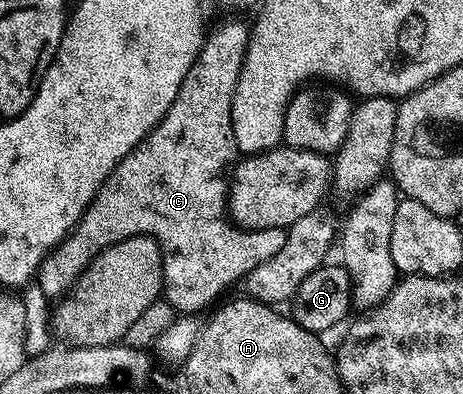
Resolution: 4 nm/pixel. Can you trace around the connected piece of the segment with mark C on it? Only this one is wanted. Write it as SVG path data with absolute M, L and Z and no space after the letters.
M228 20L205 35L202 50L194 66L190 66L186 74L178 90L178 98L170 102L170 110L166 110L166 114L158 122L158 126L150 130L148 137L134 150L130 150L130 154L126 154L122 162L118 162L116 169L109 174L90 202L83 218L44 257L38 273L42 295L60 298L71 292L76 279L92 265L94 257L102 254L102 250L106 250L111 244L129 240L132 236L151 236L160 244L160 252L164 256L168 305L180 314L200 314L207 304L215 305L231 284L236 284L239 280L241 283L248 277L254 266L262 266L266 258L274 258L274 254L282 250L282 242L286 242L285 229L247 229L237 226L229 219L229 185L225 177L224 180L220 177L224 171L229 171L230 165L238 156L232 125L232 103L238 74L244 65L249 35L249 25L239 24L236 20Z

